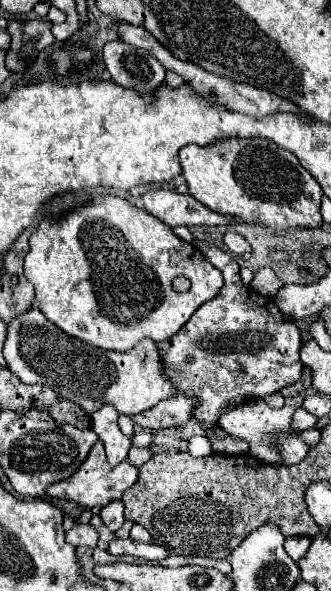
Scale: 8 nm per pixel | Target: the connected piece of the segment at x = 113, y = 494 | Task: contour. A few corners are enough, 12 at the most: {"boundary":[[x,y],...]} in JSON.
{"boundary":[[97,441],[79,467],[47,495],[85,507],[121,499],[139,479],[129,461],[111,465]]}

